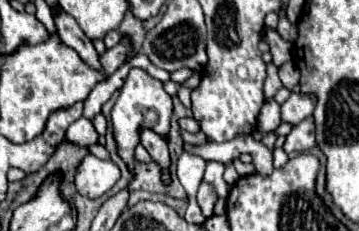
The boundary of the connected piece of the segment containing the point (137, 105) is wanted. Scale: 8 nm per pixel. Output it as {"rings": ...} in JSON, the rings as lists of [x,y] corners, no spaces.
{"rings":[[[132,69],[124,81],[124,87],[120,91],[120,97],[112,109],[112,127],[114,127],[114,137],[118,143],[120,157],[132,167],[134,163],[134,147],[138,145],[138,131],[142,127],[154,129],[158,135],[166,135],[170,127],[170,115],[172,115],[172,97],[162,89],[162,83],[152,79],[146,71],[142,69]]]}

